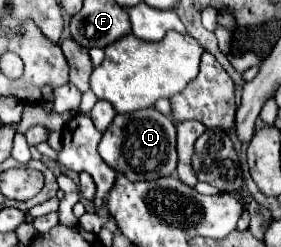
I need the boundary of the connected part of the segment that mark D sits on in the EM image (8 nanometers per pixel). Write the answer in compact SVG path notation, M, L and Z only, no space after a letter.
M154 108L136 114L118 114L110 128L104 132L98 152L112 170L124 174L130 182L156 180L176 170L176 126L168 116Z

